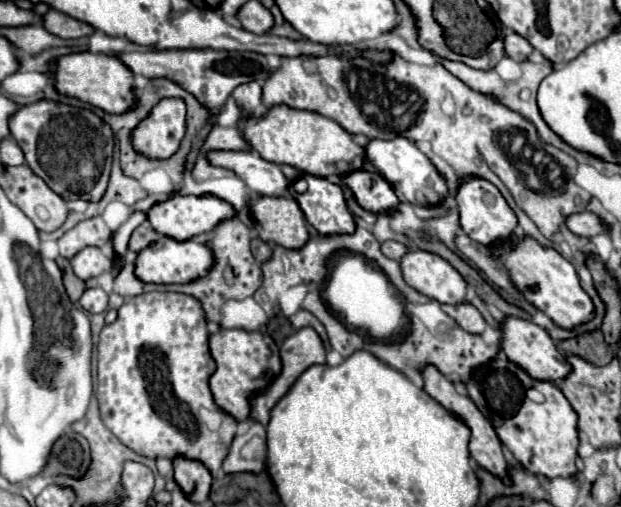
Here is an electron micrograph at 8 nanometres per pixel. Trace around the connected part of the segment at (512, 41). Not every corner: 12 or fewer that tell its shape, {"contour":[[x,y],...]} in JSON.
{"contour":[[513,30],[505,34],[505,54],[517,62],[531,52],[523,36]]}

